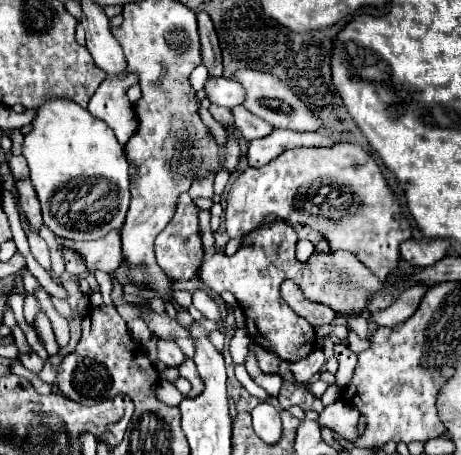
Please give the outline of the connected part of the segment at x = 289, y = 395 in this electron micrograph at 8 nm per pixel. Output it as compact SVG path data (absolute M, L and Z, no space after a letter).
M282 379L282 391L278 401L282 409L288 409L290 405L298 405L302 411L316 411L316 413L324 409L322 401L306 389L306 383L292 383L286 379Z

